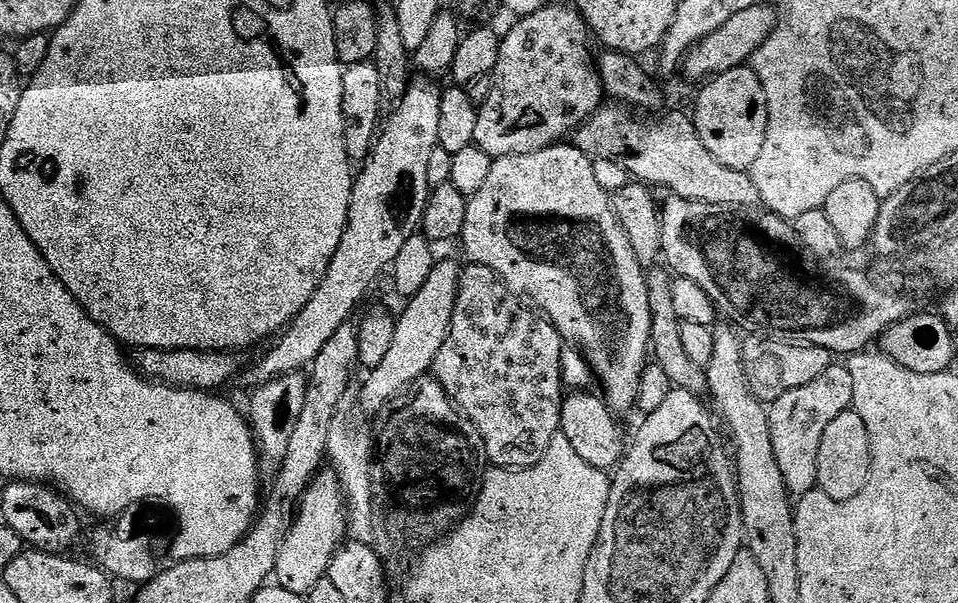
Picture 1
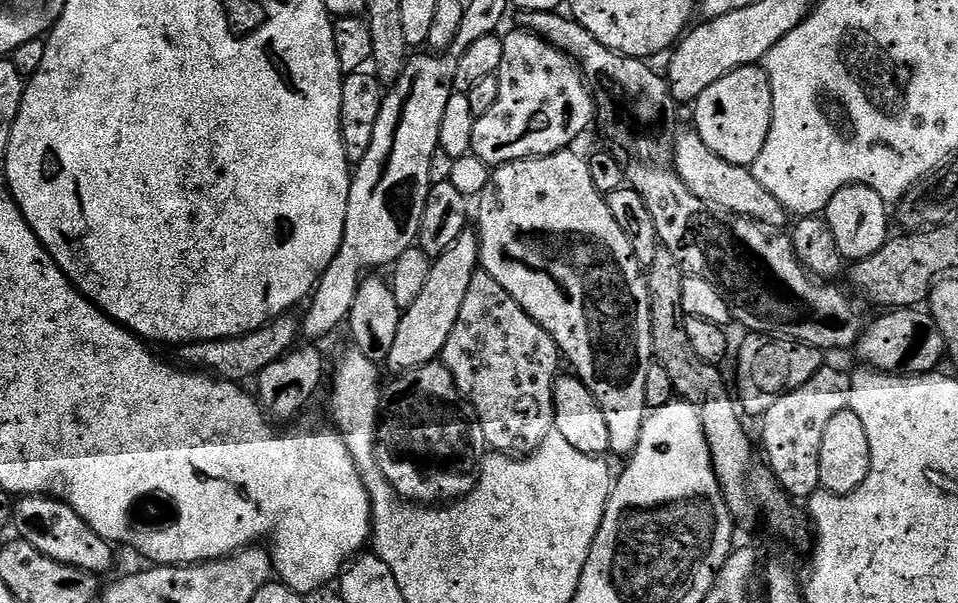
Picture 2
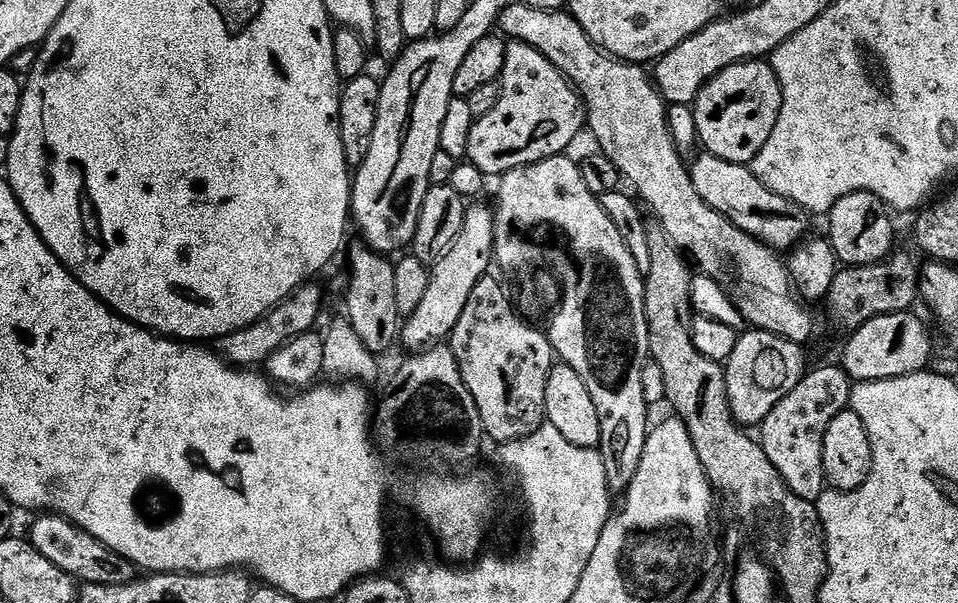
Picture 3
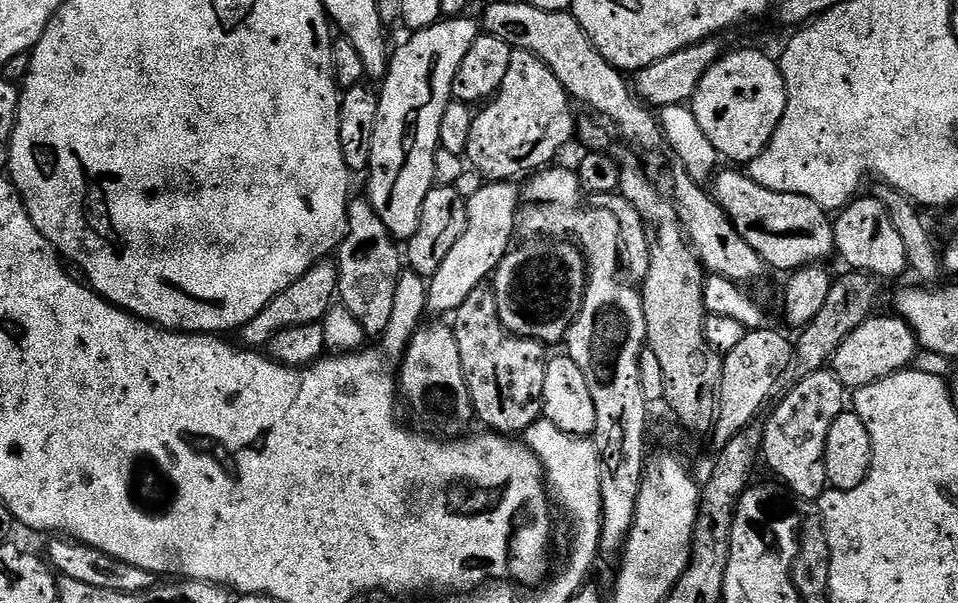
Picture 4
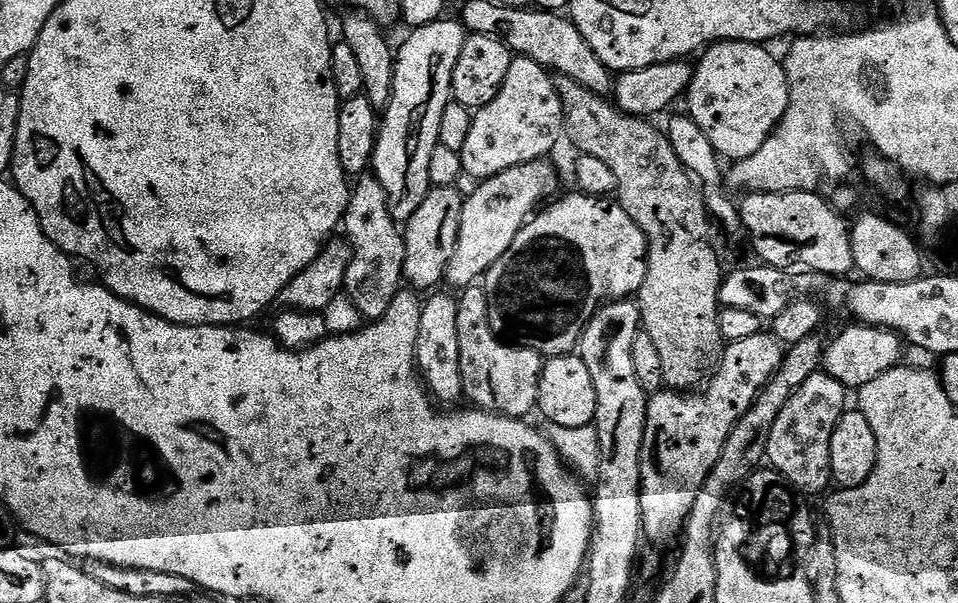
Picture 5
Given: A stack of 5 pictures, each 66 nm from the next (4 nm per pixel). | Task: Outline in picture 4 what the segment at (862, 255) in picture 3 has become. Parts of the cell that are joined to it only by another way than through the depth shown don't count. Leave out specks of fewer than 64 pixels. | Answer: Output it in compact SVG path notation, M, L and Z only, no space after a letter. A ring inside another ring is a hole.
M870 194L853 199L835 217L836 249L838 256L848 263L849 269L866 272L870 276L900 276L909 271L906 242L894 230L894 222L890 222L890 214L882 202L878 202Z

